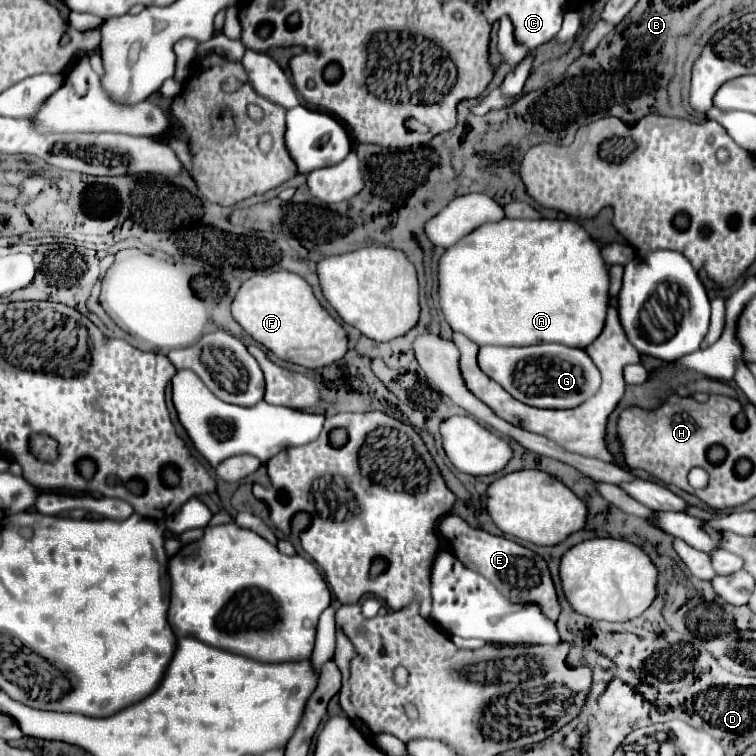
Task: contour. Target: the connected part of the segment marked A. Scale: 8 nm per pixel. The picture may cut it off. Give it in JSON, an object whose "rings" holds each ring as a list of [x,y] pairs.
{"rings":[[[503,218],[499,222],[481,224],[469,236],[461,238],[455,246],[447,248],[439,260],[439,306],[443,312],[445,322],[451,326],[453,332],[465,334],[479,346],[497,344],[497,346],[531,346],[531,344],[565,344],[571,348],[587,348],[599,334],[605,322],[607,312],[607,298],[609,298],[609,270],[601,258],[597,244],[591,236],[577,224],[575,220],[509,220]]]}

